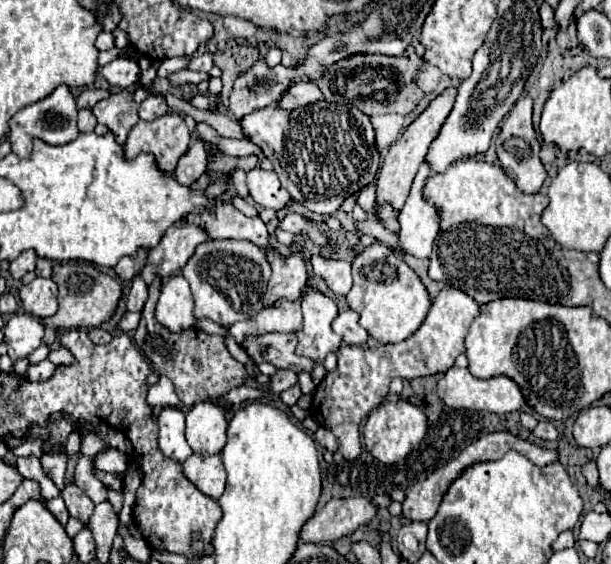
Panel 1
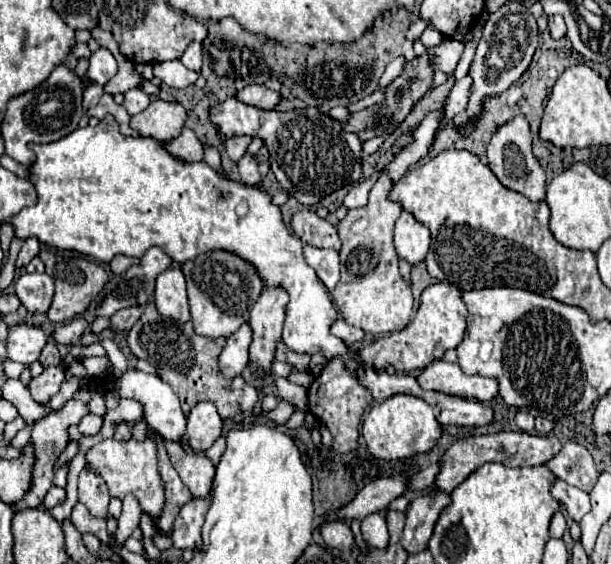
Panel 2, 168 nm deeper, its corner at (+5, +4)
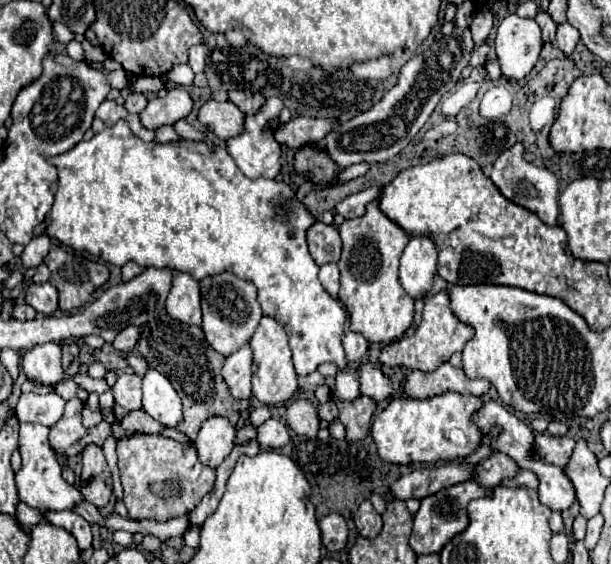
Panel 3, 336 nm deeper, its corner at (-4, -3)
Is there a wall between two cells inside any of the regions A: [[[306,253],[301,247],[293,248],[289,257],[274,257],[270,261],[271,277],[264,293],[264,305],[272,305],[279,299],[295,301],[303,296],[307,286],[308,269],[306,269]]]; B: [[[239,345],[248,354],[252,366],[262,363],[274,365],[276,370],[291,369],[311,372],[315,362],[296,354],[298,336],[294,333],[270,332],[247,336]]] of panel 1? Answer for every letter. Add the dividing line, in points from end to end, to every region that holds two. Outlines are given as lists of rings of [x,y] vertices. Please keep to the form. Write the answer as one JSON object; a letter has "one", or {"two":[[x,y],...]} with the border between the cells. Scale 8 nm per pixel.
{"A":"one","B":"one"}

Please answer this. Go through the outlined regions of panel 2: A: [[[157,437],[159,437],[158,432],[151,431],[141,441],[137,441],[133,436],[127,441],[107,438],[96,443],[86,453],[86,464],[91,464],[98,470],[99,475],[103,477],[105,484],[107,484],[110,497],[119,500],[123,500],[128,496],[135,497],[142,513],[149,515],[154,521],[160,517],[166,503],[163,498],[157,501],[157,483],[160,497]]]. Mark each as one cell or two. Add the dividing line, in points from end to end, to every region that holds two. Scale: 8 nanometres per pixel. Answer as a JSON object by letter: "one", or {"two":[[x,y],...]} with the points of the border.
{"A":"one"}

